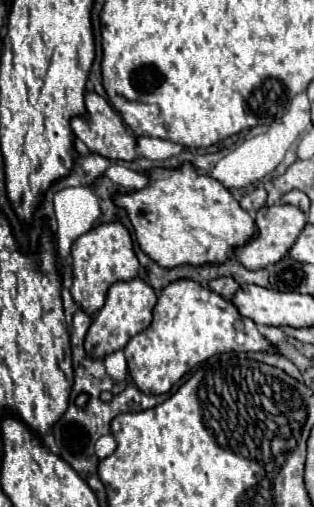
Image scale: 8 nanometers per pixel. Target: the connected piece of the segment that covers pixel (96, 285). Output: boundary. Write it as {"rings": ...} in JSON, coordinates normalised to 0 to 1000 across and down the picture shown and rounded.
{"rings":[[[379,438],[315,442],[252,465],[226,485],[232,509],[232,560],[220,568],[232,592],[258,604],[264,615],[296,623],[334,600],[334,580],[360,556],[417,552],[443,536],[443,517],[424,497],[424,477],[404,450]]]}

